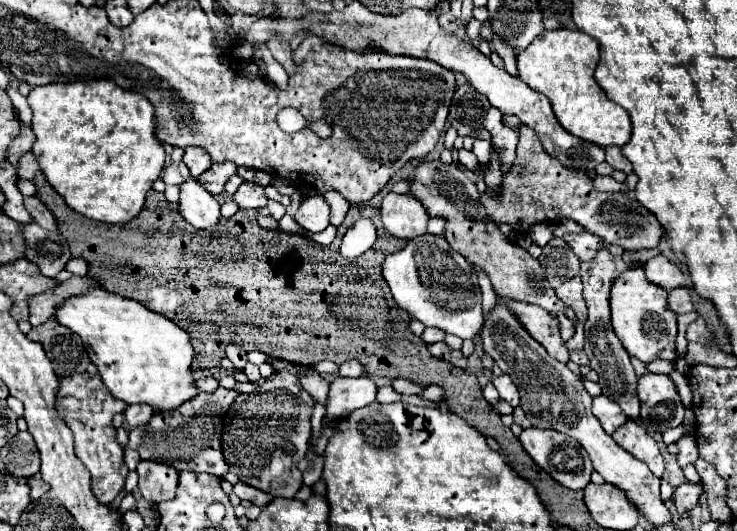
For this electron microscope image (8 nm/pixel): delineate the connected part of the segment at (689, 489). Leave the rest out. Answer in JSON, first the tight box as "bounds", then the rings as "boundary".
{"bounds":[672,482,702,514],"boundary":[[[684,482],[682,486],[674,488],[672,502],[674,502],[678,514],[688,514],[698,504],[700,494],[702,494],[702,486],[700,484],[692,484],[692,482]]]}

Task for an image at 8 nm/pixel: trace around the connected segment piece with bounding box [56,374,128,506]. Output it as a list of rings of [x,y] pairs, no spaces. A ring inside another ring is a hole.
[[[80,374],[64,378],[56,394],[56,412],[74,434],[74,452],[92,476],[92,492],[96,500],[104,506],[110,506],[116,500],[116,496],[124,490],[128,468],[124,464],[124,448],[114,438],[114,426],[112,426],[114,414],[98,412],[100,408],[94,408],[92,402],[100,404],[102,400],[94,400],[90,398],[90,394],[92,392],[86,388],[86,374],[84,378]]]

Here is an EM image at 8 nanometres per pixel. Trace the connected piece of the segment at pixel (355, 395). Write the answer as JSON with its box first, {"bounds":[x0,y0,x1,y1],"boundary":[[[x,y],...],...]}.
{"bounds":[326,376,376,420],"boundary":[[[368,376],[360,378],[336,378],[330,382],[328,400],[326,400],[326,418],[336,420],[354,412],[356,408],[364,408],[376,400],[376,384]]]}

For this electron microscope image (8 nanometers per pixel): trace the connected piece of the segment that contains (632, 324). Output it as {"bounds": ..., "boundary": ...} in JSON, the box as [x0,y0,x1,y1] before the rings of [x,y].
{"bounds":[610,268,676,364],"boundary":[[[630,268],[614,280],[610,308],[614,332],[630,356],[636,356],[642,362],[652,362],[656,358],[672,364],[676,362],[676,314],[666,304],[666,290],[648,284],[642,268]]]}

